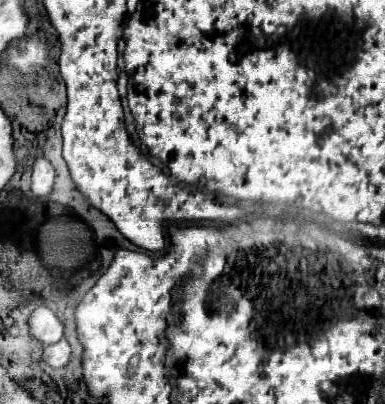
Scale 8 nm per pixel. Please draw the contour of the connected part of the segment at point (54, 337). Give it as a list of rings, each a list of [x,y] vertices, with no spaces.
[[[39,306],[29,316],[29,334],[41,344],[55,344],[63,336],[61,320],[45,306]]]

